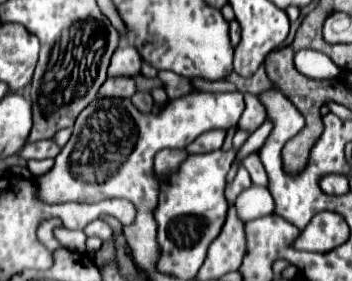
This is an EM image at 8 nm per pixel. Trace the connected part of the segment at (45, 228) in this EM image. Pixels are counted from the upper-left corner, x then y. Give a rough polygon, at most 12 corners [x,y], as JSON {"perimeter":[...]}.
{"perimeter":[[58,217],[40,221],[38,239],[50,249],[58,249],[54,227],[60,225]]}

